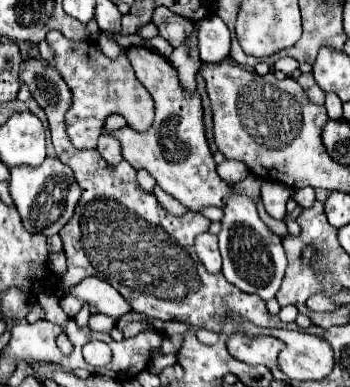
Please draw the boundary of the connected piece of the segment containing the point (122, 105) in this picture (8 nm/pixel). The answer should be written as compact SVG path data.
M59 30L47 32L47 42L55 54L51 66L61 74L73 94L71 108L65 114L65 124L75 148L95 150L103 130L103 122L111 114L121 114L129 126L141 130L147 130L153 124L153 98L137 80L125 50L115 60L111 60L105 58L99 46L91 46L91 42L81 40L69 40Z

